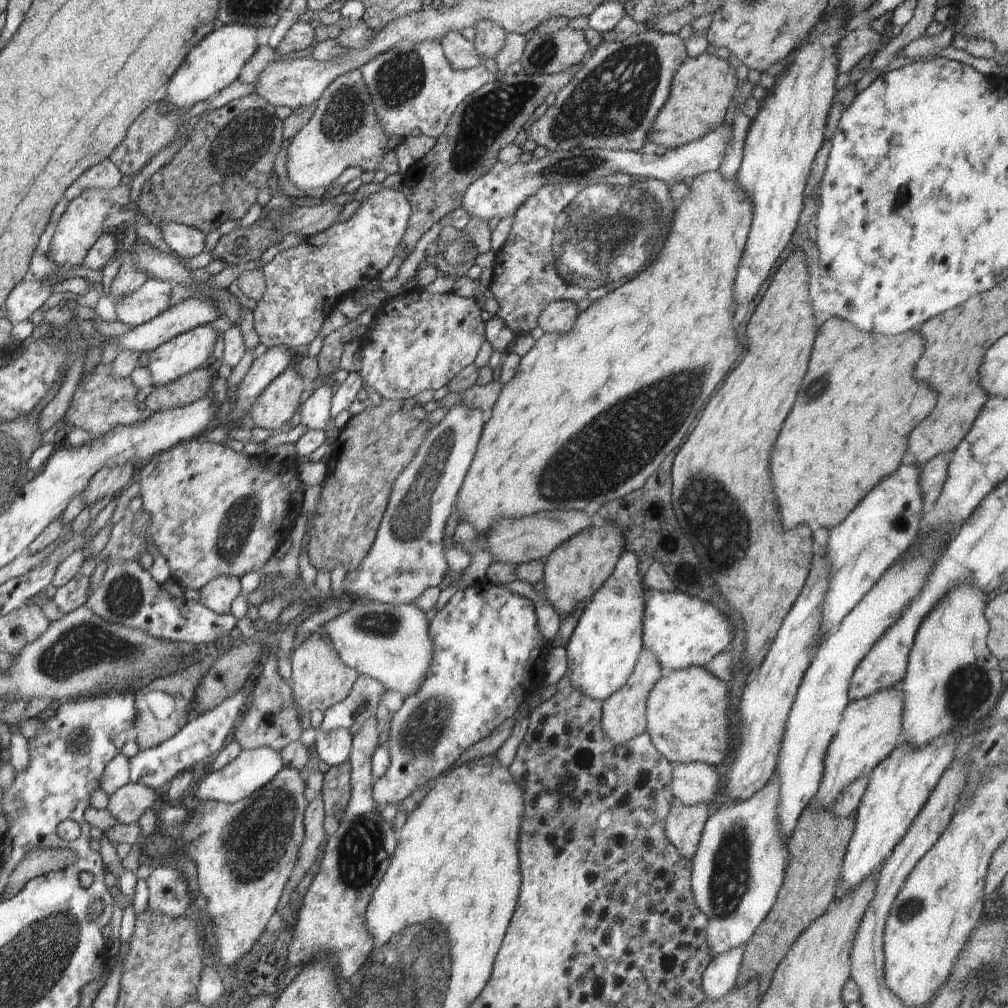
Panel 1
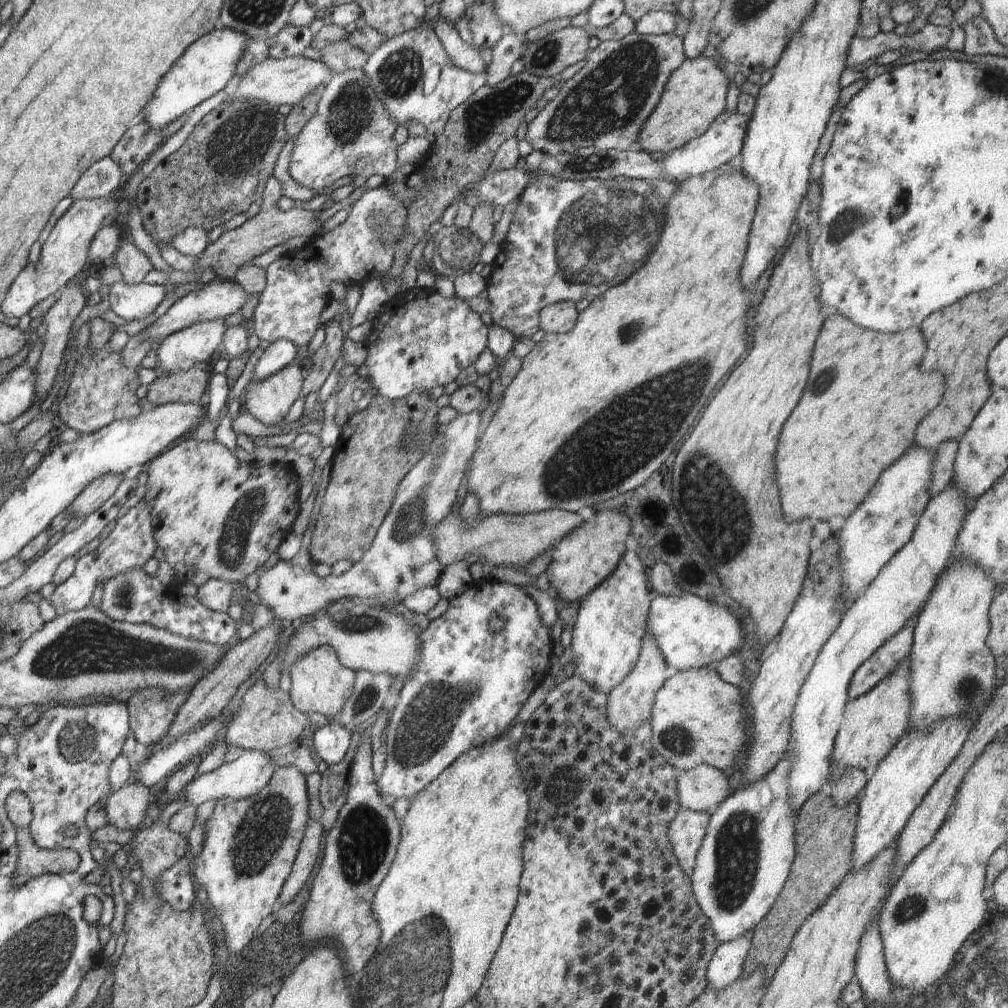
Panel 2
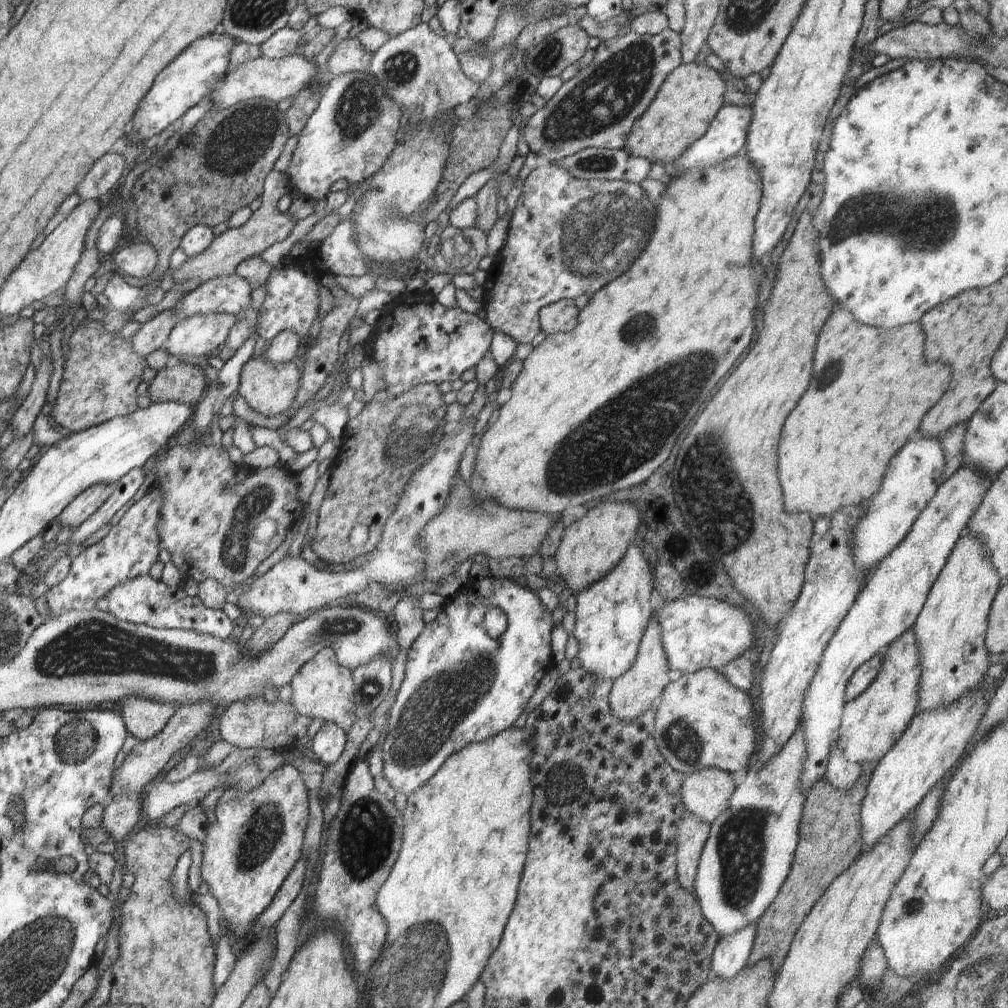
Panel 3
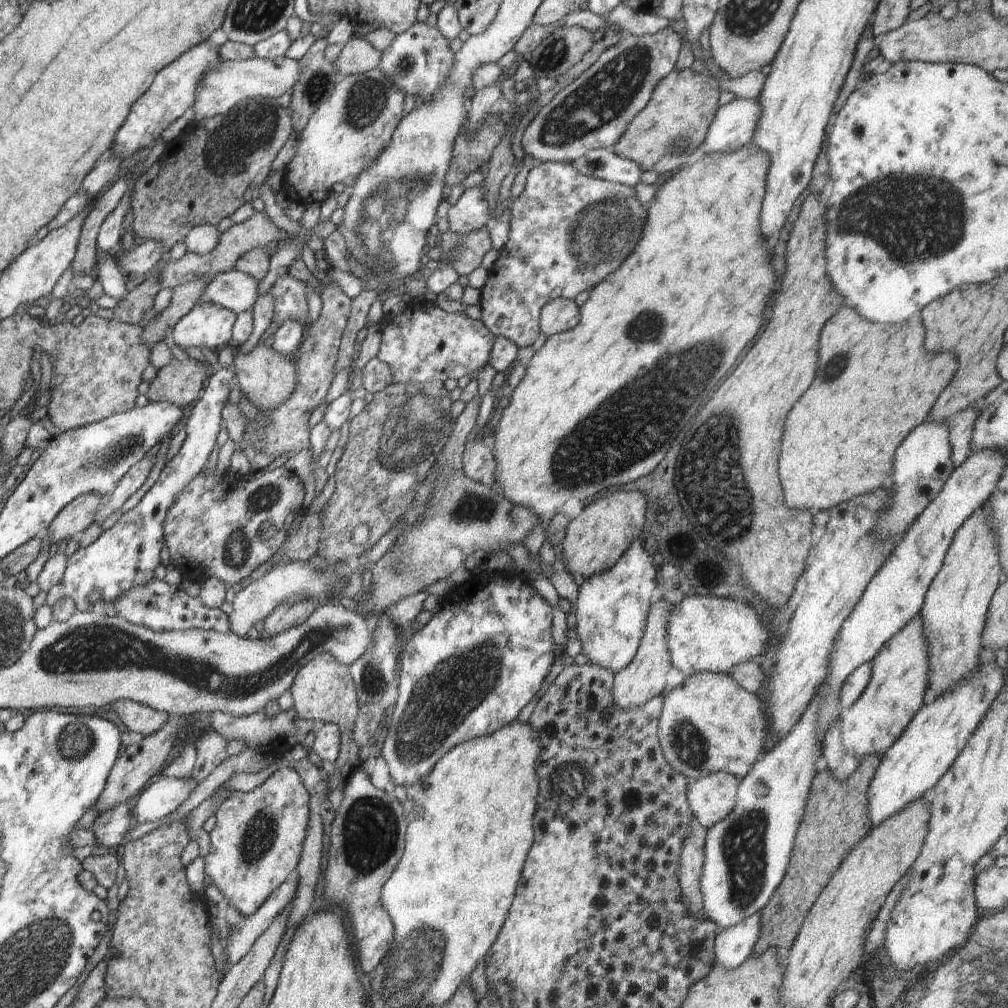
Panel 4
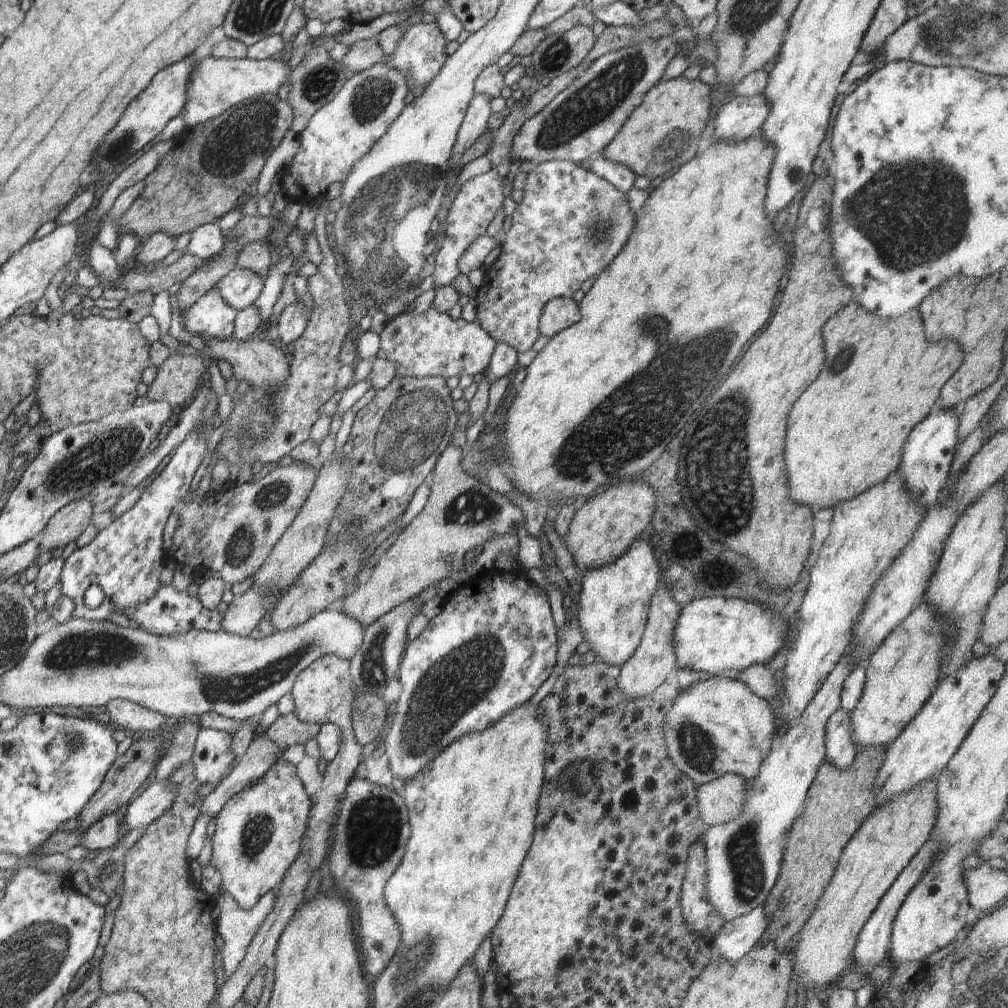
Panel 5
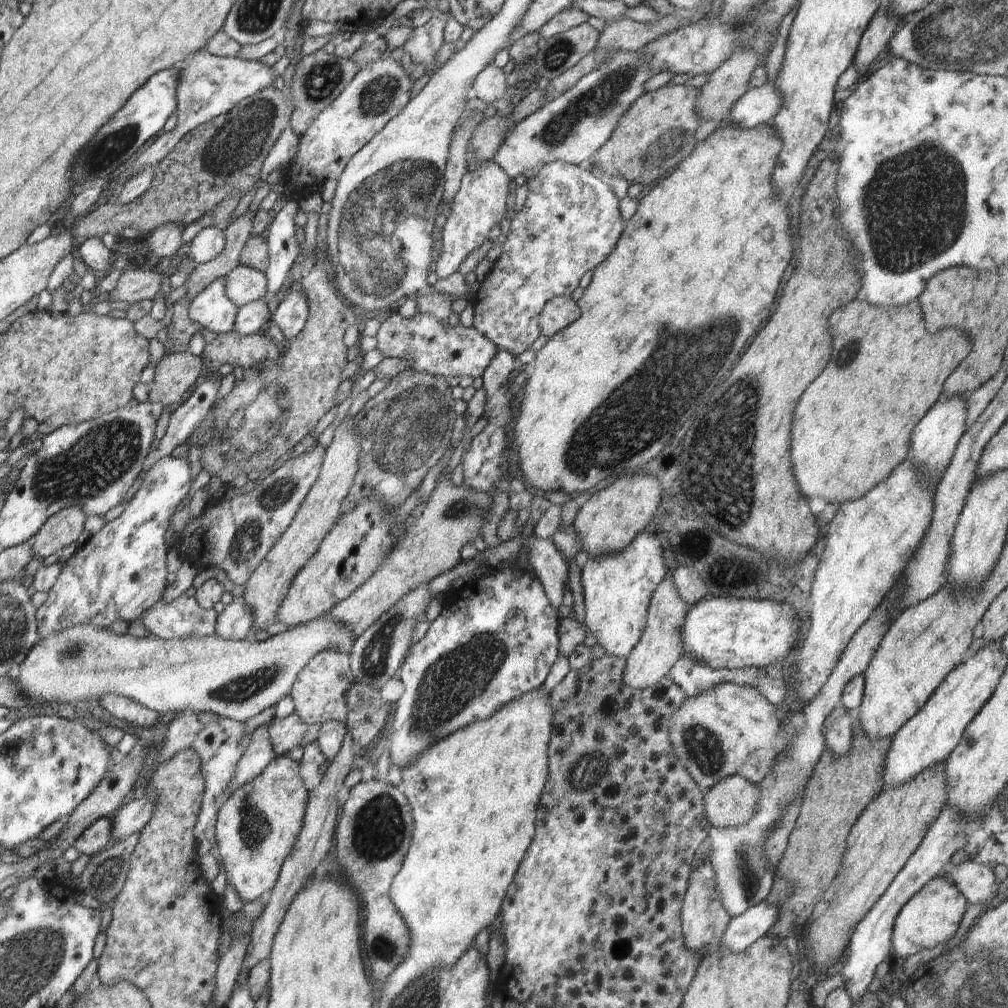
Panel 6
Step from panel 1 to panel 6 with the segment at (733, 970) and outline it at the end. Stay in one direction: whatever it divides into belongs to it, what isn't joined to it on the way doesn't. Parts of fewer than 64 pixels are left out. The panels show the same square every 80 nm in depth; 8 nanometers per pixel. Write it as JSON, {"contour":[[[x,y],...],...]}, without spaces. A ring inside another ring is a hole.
{"contour":[[[762,901],[745,913],[731,917],[719,945],[732,952],[742,952],[753,942],[769,934],[779,917],[779,906]]]}

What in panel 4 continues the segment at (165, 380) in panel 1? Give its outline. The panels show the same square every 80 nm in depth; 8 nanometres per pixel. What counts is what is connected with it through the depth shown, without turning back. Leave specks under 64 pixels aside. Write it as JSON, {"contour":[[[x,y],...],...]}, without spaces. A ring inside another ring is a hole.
{"contour":[[[212,301],[196,303],[174,326],[172,338],[176,345],[184,348],[201,348],[205,346],[218,351],[232,343],[233,326],[237,314],[217,305]]]}

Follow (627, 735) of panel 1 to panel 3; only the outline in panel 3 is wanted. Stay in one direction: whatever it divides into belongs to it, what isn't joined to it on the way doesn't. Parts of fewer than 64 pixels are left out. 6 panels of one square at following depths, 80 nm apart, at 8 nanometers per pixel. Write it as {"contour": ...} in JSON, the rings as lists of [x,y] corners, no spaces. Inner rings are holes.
{"contour":[[[653,612],[642,635],[635,661],[630,670],[613,680],[609,694],[609,705],[614,716],[621,721],[633,721],[648,709],[656,710],[656,706],[661,701],[663,690],[671,682],[670,670],[667,654],[662,644],[660,623],[657,614]]]}

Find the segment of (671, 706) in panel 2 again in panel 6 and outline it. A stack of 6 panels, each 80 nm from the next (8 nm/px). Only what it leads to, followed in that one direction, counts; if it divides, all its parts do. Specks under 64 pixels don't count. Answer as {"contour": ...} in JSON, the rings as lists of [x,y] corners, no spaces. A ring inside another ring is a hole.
{"contour":[[[722,683],[694,697],[687,697],[683,705],[672,715],[670,738],[684,768],[703,790],[711,789],[721,780],[732,775],[743,776],[755,785],[766,780],[778,754],[774,739],[780,730],[780,721],[775,715],[775,705],[770,704],[756,687]]]}

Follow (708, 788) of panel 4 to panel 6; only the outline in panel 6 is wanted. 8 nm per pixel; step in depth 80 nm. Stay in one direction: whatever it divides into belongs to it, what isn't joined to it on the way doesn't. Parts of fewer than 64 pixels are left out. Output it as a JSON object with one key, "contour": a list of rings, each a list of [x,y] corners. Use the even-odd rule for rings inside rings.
{"contour":[[[743,776],[721,780],[704,795],[704,808],[712,827],[737,827],[747,823],[759,806],[759,788]]]}

